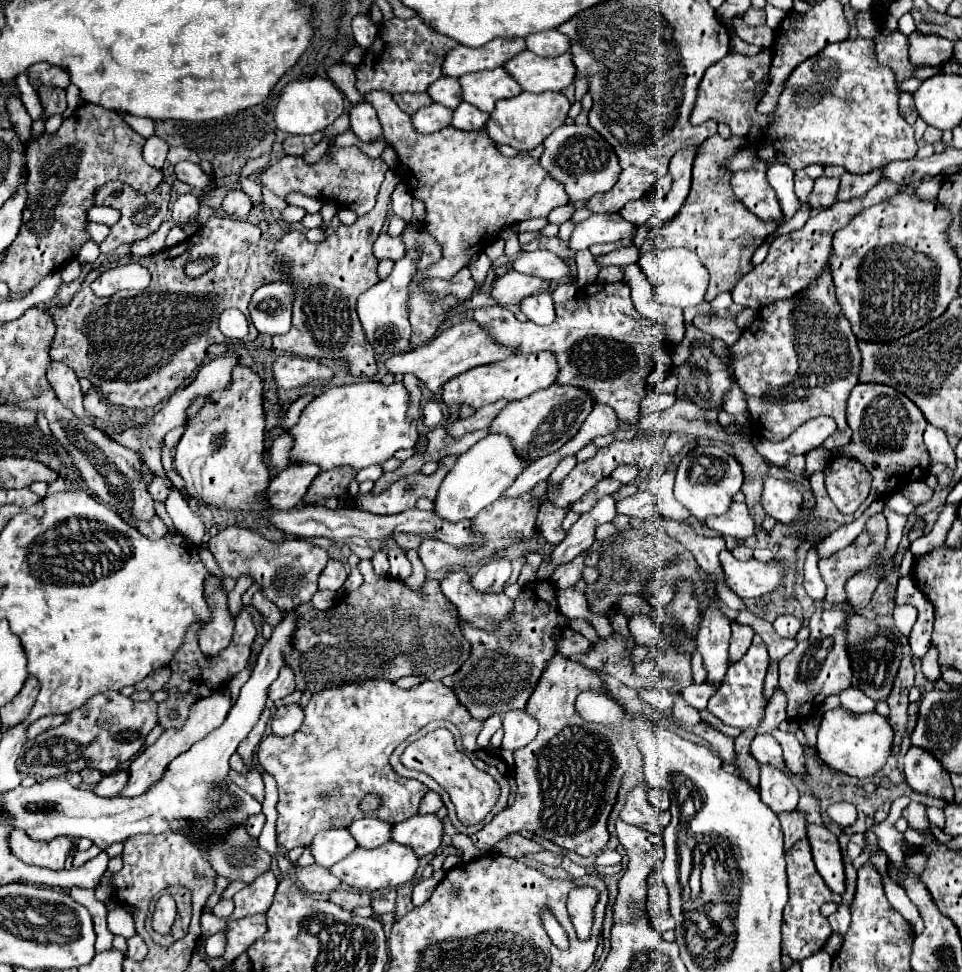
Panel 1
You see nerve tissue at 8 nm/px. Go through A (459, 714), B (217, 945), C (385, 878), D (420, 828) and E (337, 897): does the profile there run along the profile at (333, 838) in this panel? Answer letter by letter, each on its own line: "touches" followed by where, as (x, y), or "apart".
A: touches (325, 829)
B: apart
C: touches (344, 857)
D: apart
E: apart

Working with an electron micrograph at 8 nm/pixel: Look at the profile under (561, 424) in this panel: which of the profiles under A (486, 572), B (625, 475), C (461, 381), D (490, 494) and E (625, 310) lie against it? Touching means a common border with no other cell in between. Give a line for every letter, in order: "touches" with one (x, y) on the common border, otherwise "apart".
A: apart
B: apart
C: touches (532, 393)
D: touches (512, 444)
E: touches (579, 387)

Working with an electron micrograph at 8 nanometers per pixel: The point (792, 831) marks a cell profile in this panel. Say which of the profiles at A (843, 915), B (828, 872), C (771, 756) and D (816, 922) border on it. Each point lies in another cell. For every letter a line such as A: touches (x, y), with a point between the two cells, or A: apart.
A: apart
B: touches (806, 830)
C: apart
D: touches (796, 843)

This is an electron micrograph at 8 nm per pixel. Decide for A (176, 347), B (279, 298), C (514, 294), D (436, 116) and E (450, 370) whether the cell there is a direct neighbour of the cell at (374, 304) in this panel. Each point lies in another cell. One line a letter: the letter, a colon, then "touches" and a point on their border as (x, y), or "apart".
A: touches (359, 318)
B: apart
C: apart
D: apart
E: touches (400, 352)

